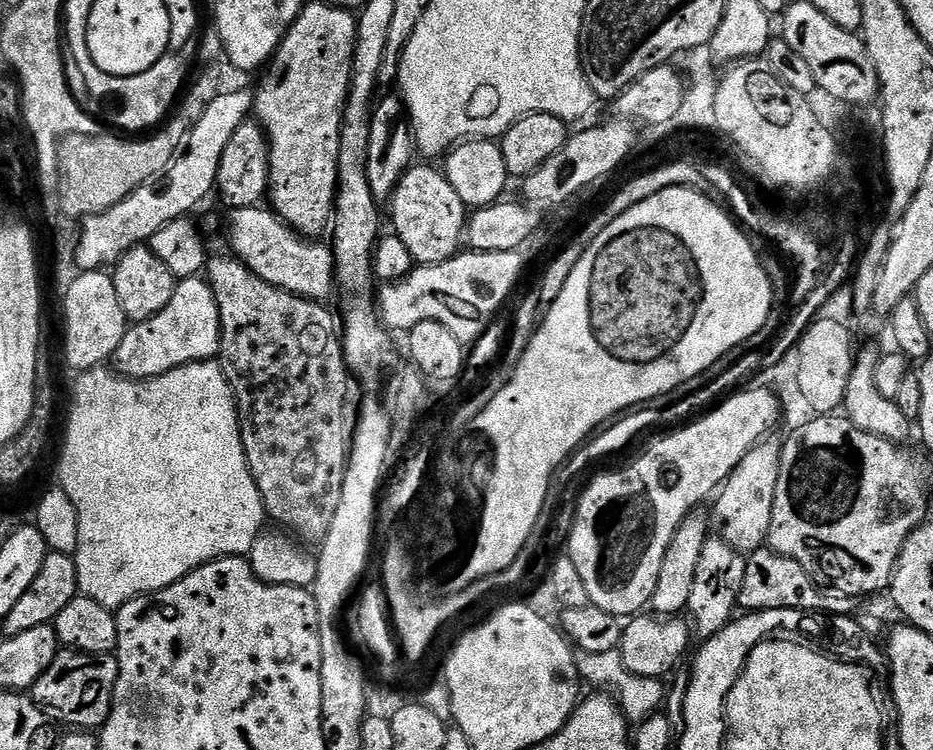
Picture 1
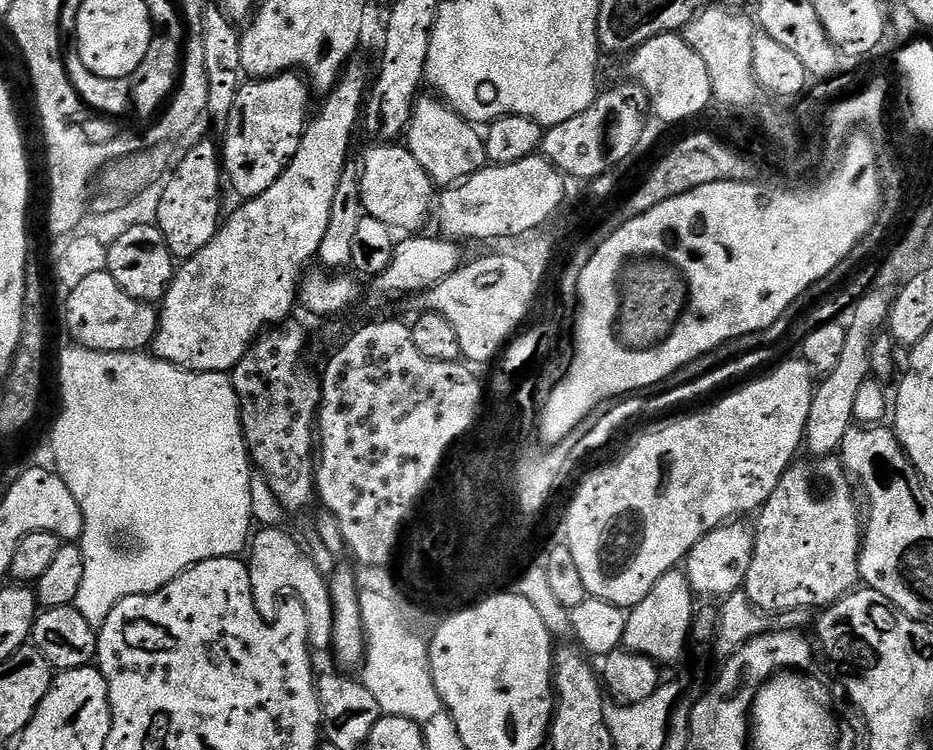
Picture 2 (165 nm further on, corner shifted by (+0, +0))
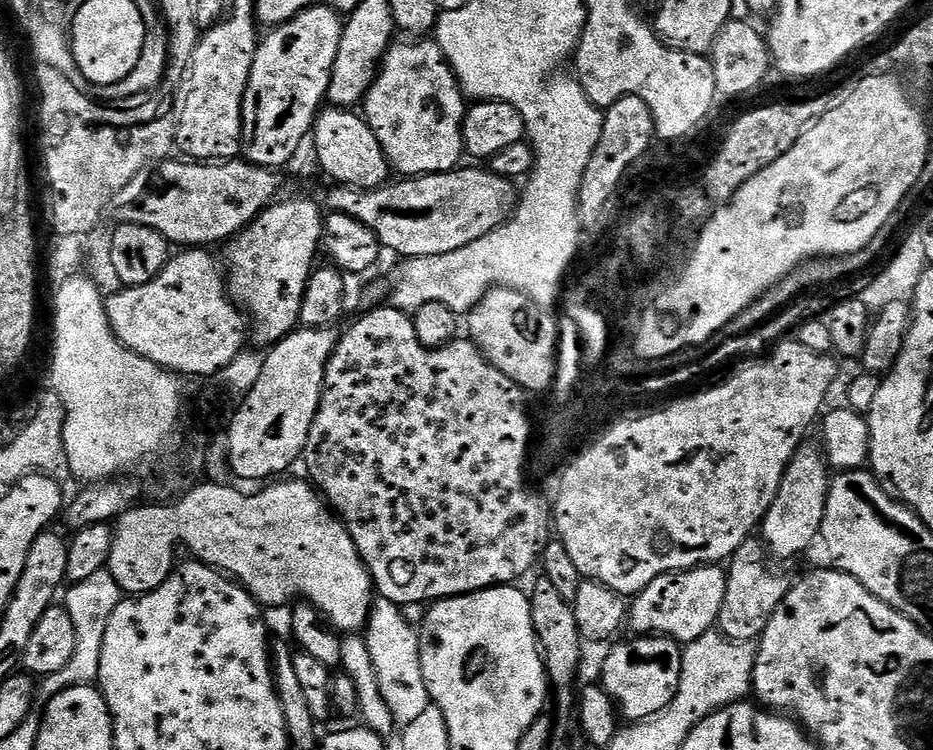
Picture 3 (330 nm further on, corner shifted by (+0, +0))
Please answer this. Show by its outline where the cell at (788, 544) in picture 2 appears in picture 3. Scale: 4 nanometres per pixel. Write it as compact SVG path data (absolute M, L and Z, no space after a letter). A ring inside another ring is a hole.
M750 538L742 542L731 560L727 561L726 598L722 598L718 628L732 640L755 641L788 593L790 580L771 572L764 565L764 556L766 557L765 545L759 539Z

